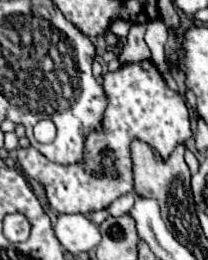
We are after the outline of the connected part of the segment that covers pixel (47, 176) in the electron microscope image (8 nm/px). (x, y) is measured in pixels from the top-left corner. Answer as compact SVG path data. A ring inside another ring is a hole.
M152 61L124 63L114 73L104 73L102 81L104 93L108 97L108 107L102 117L102 125L88 133L84 155L78 163L60 165L48 161L38 149L26 147L18 149L16 157L24 173L40 181L46 193L46 201L58 213L82 213L88 215L92 211L106 209L112 201L132 191L132 159L130 159L130 143L140 139L154 147L164 161L168 161L170 153L182 141L192 137L190 129L190 113L186 109L184 99L178 91L172 91L162 79L160 71ZM114 151L112 173L104 173L104 153ZM98 173L98 175L96 175Z

